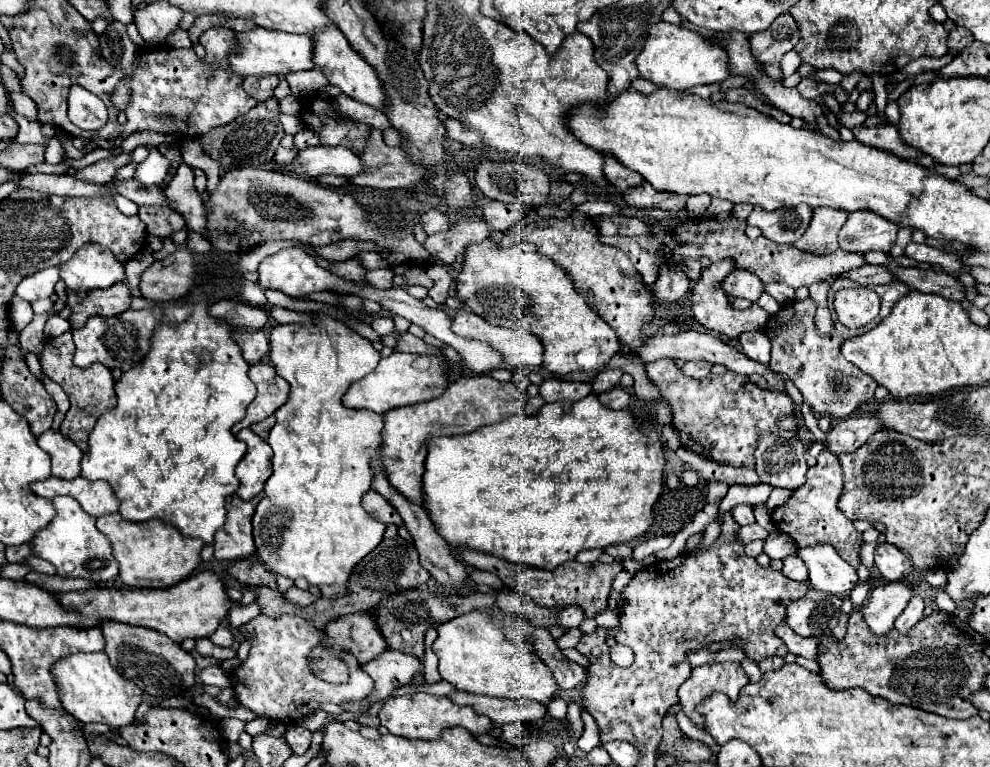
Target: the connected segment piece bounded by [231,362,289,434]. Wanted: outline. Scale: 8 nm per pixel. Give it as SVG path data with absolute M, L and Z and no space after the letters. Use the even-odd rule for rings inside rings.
M259 362L253 364L249 370L249 378L255 382L257 386L257 396L255 400L249 404L247 414L243 420L239 420L231 432L235 434L241 428L247 428L255 422L265 420L267 416L271 416L279 406L283 406L289 398L289 384L287 380L283 380L281 376L277 376L275 368L267 362Z

